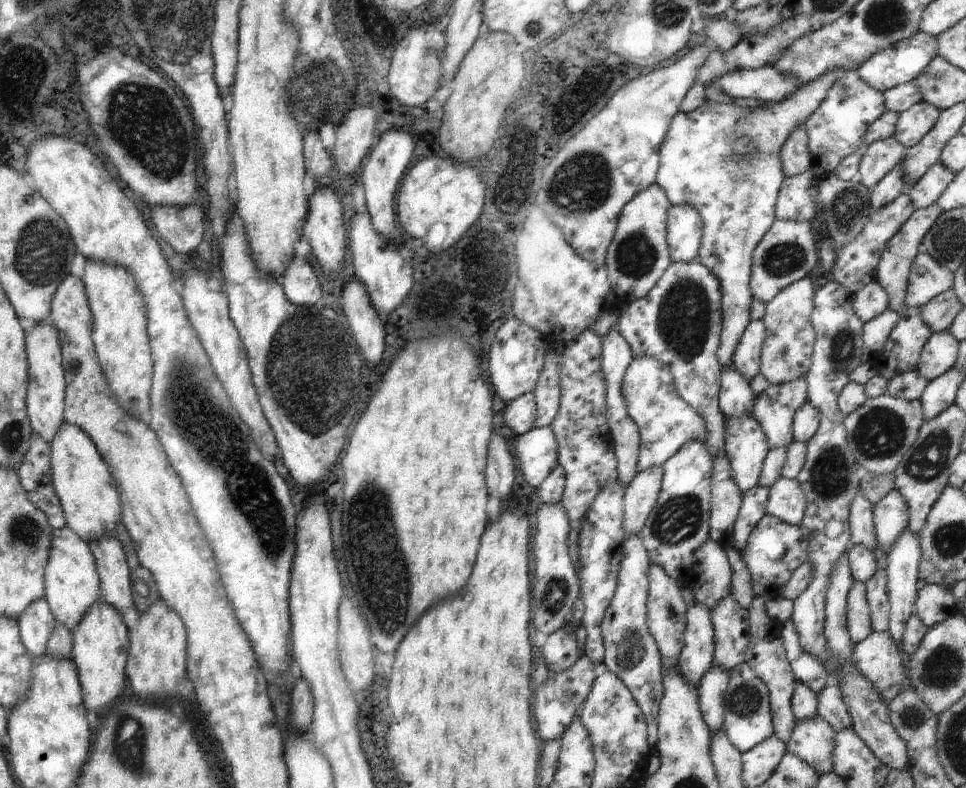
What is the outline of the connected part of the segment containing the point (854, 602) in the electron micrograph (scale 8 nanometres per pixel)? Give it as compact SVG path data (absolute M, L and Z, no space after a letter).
M854 581L848 591L846 624L850 640L854 644L868 638L868 635L873 631L870 622L870 605L863 582Z

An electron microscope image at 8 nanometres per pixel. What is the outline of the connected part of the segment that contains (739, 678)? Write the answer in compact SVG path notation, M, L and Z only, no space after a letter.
M746 663L738 664L729 672L724 697L724 730L730 742L741 753L752 750L774 734L767 686Z

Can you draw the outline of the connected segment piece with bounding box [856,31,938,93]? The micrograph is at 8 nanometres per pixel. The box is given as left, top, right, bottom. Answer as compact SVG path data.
M918 31L914 36L899 40L896 44L886 48L866 60L860 68L857 68L858 76L868 84L874 86L874 90L884 92L900 84L908 83L918 78L934 58L938 57L937 36L928 36L926 32Z

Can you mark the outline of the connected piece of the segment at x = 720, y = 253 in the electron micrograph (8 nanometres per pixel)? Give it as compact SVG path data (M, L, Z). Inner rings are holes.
M838 68L830 74L824 74L820 78L807 82L806 86L786 96L784 100L758 107L740 106L734 102L722 104L707 100L700 108L692 112L678 111L670 121L664 142L660 145L659 167L655 183L662 187L672 204L692 206L704 224L703 237L696 260L714 274L720 285L722 332L716 358L720 362L721 372L733 367L732 355L746 326L752 320L749 311L753 299L750 288L751 258L758 243L776 219L778 191L785 177L780 161L782 144L790 138L790 134L796 128L805 124L810 114L814 114L814 110L818 110L830 86L834 86L842 78L846 78L845 72L842 68Z

